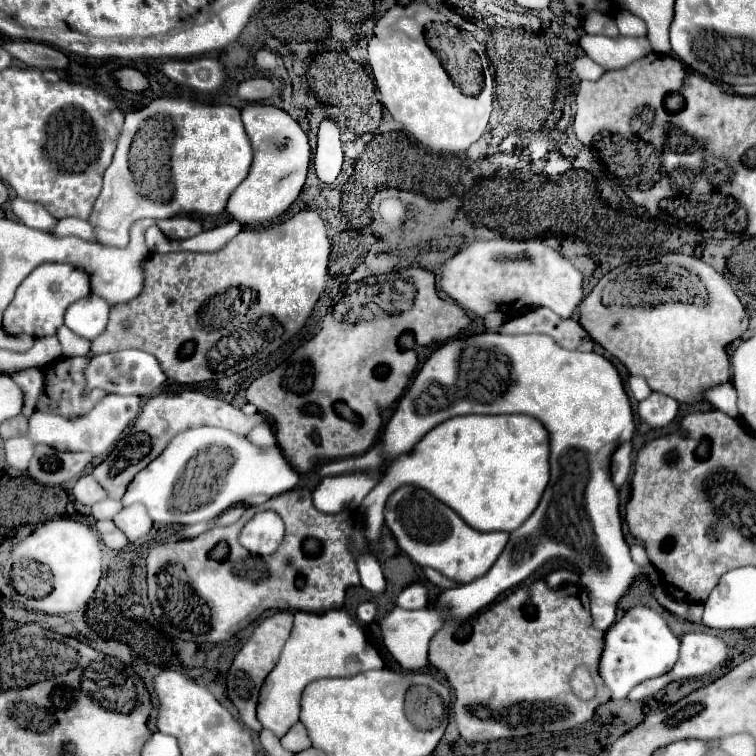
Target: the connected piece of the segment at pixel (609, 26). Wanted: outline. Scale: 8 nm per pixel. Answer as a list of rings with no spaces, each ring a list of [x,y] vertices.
[[[590,13],[588,21],[584,21],[583,30],[589,34],[606,35],[606,37],[618,37],[618,27],[612,15],[602,15],[602,13]]]

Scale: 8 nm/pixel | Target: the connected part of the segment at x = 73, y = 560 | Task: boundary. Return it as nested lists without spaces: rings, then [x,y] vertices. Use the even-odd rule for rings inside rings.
[[[52,519],[38,525],[32,535],[14,547],[10,563],[10,585],[22,587],[22,599],[16,601],[42,613],[64,615],[78,611],[92,599],[102,577],[102,541],[86,523]]]

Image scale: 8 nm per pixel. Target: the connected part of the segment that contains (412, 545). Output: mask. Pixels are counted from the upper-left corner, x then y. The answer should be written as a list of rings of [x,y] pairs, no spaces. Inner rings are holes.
[[[412,485],[400,487],[388,497],[384,521],[390,527],[398,547],[410,555],[414,563],[420,567],[428,565],[456,583],[470,583],[476,577],[486,575],[508,541],[508,533],[504,531],[482,533],[472,529],[448,505],[432,497],[428,491]]]

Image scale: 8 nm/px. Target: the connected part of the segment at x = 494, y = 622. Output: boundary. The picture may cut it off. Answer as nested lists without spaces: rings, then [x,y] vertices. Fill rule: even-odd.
[[[536,581],[530,589],[518,587],[502,601],[494,603],[490,609],[472,619],[472,635],[466,641],[456,641],[452,627],[440,629],[430,641],[428,661],[436,669],[444,671],[450,687],[454,689],[454,717],[458,723],[458,731],[466,741],[494,741],[502,737],[522,737],[540,731],[564,731],[576,725],[582,725],[592,719],[596,705],[608,703],[610,693],[598,675],[600,657],[604,651],[604,631],[592,627],[590,609],[580,601],[580,587],[566,585],[560,589],[552,589],[546,581]],[[578,665],[588,665],[588,669],[596,677],[598,695],[582,705],[570,691],[570,671]]]

